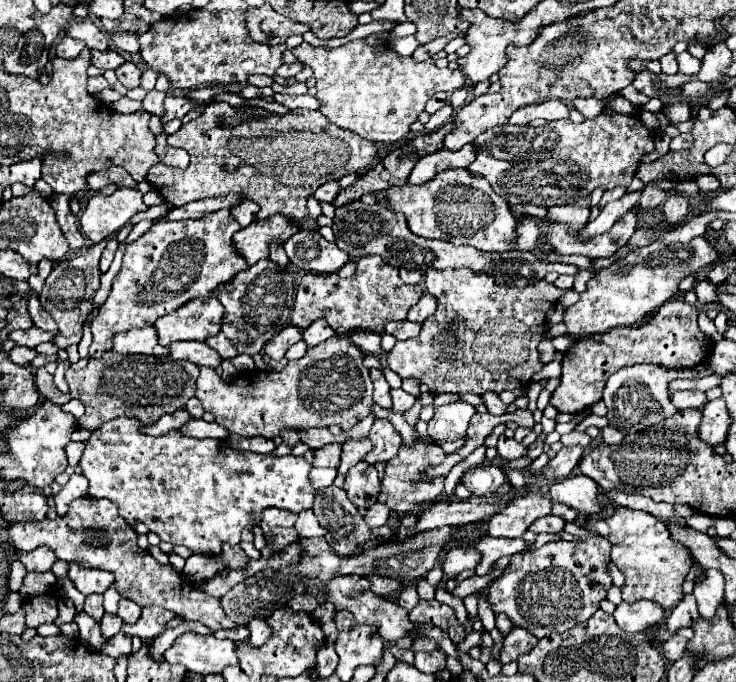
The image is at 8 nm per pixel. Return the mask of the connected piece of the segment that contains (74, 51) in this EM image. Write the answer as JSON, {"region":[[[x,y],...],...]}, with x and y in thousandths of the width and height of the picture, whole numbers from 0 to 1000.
{"region":[[[86,54],[75,69],[77,84],[86,84],[86,87],[102,87],[113,72],[115,72],[115,63],[99,54]]]}

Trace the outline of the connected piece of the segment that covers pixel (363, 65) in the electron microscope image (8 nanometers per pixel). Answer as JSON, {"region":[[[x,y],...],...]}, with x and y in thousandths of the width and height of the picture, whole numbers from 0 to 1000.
{"region":[[[496,57],[474,60],[463,69],[425,69],[412,60],[398,72],[398,81],[425,101],[431,116],[428,142],[439,151],[436,166],[458,186],[510,210],[548,204],[588,136],[615,136],[632,125],[632,110],[624,101],[596,101],[588,87],[564,92],[537,78],[529,66],[501,66]]]}

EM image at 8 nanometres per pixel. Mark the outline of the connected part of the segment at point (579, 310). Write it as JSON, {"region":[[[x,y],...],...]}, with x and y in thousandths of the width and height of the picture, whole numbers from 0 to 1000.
{"region":[[[944,348],[936,356],[912,356],[906,362],[901,356],[882,356],[855,371],[855,377],[827,389],[825,394],[817,394],[803,406],[803,412],[798,415],[798,427],[789,430],[789,438],[773,450],[773,462],[768,462],[765,468],[770,479],[770,491],[787,497],[808,488],[822,488],[833,479],[857,479],[863,474],[871,474],[882,459],[895,453],[904,441],[909,441],[920,430],[920,418],[925,409],[931,409],[939,400],[947,400],[955,389],[963,389],[971,380],[974,380],[974,368],[955,348]]]}

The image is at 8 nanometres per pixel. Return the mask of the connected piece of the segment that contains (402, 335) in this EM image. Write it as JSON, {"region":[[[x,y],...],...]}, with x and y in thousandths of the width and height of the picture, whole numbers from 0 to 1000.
{"region":[[[529,471],[523,477],[523,488],[534,491],[539,500],[553,500],[553,497],[561,497],[569,491],[569,482],[572,477],[569,474],[558,474],[558,471]]]}

